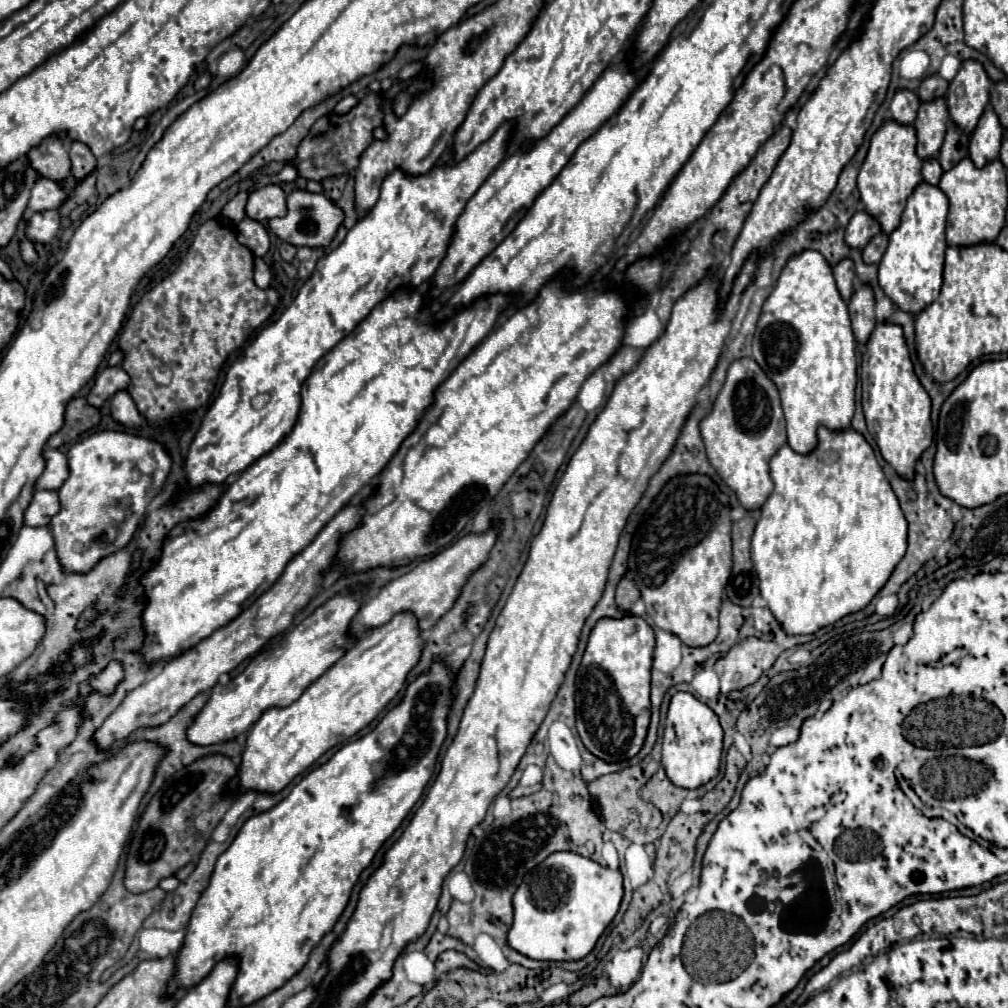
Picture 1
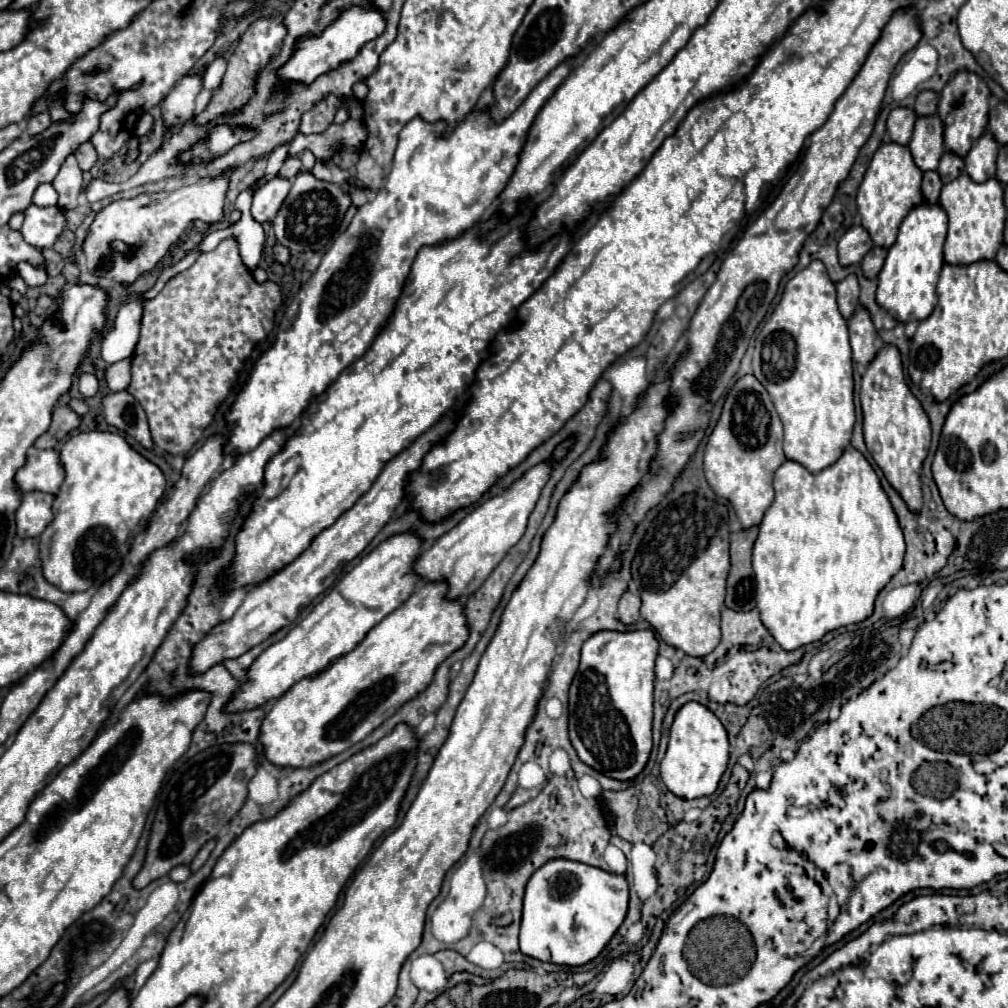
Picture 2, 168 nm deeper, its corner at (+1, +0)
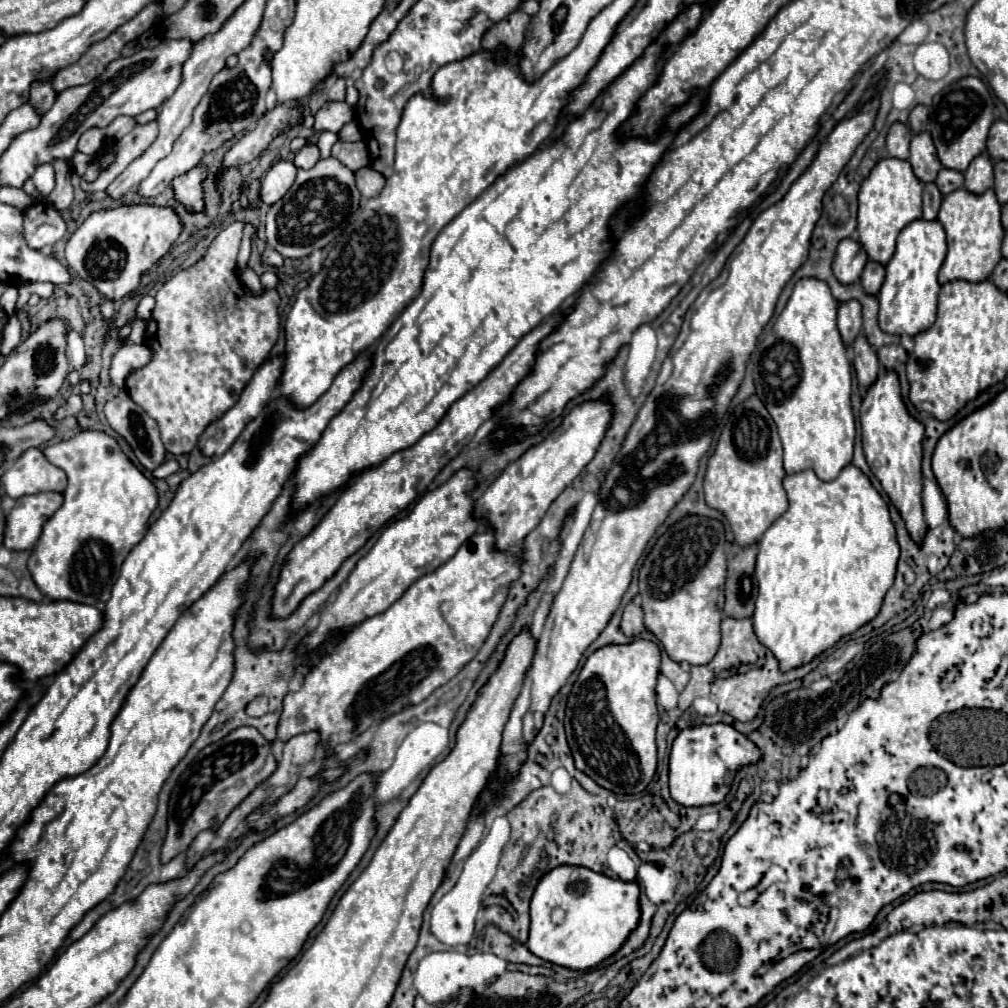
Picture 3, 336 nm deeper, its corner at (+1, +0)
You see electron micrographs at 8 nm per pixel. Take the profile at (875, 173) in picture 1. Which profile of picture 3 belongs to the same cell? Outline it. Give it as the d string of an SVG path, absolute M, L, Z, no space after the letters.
M883 158L873 166L869 176L861 184L859 212L857 212L859 242L871 260L885 264L885 260L893 256L897 232L901 232L901 228L905 228L909 220L921 218L921 192L923 184L913 174L913 168L907 160Z

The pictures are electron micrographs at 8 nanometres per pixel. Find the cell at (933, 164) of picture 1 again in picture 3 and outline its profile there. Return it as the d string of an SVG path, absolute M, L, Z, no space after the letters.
M927 182L923 186L923 218L925 220L935 220L939 206L941 206L941 192L935 182Z

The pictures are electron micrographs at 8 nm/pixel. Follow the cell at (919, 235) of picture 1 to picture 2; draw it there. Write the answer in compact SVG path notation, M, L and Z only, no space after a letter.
M925 202L913 208L901 228L897 242L889 248L885 266L879 272L879 288L877 288L877 304L885 308L897 322L911 322L911 320L925 320L935 304L937 304L937 282L939 272L945 264L943 260L943 244L947 236L947 214L945 210L937 206L927 206Z

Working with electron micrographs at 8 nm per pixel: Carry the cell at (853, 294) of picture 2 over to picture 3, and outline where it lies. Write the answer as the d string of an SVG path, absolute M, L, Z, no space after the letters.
M857 300L839 302L837 308L837 328L845 344L851 344L861 332L861 304Z

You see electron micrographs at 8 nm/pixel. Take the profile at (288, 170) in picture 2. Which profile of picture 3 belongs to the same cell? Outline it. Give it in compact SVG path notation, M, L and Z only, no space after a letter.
M307 144L307 146L303 146L297 154L295 154L295 158L293 158L293 164L297 166L297 168L313 168L315 164L317 164L317 160L319 160L319 152L317 152L317 146L315 144Z

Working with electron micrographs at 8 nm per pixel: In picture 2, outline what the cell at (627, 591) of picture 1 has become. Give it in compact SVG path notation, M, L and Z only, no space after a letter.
M625 592L619 600L619 620L629 626L639 620L639 608L641 608L641 598L633 596L631 592Z

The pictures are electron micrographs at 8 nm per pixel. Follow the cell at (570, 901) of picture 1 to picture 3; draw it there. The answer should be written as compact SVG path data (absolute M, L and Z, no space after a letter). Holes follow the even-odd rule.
M557 866L549 870L537 884L533 898L531 898L531 928L529 928L529 940L527 948L557 966L565 966L571 970L589 970L597 966L601 960L611 956L619 950L619 946L625 942L629 932L639 924L639 886L637 882L625 882L619 878L609 878L605 874L593 872L583 866ZM555 908L565 910L565 920L561 924L555 924L551 920L551 912Z

